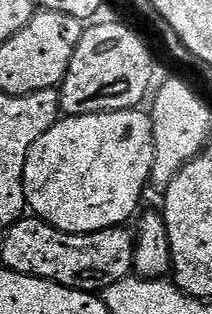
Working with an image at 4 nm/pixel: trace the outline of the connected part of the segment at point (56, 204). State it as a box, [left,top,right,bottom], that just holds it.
[24,108,158,233]

